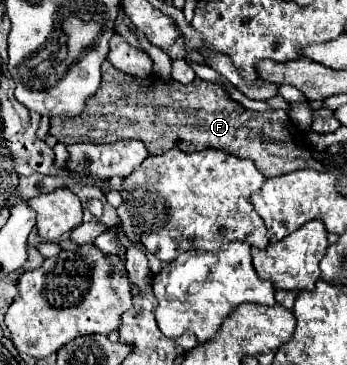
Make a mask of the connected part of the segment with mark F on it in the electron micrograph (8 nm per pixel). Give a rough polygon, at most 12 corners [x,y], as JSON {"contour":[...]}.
{"contour":[[102,63],[58,143],[138,139],[150,155],[226,151],[264,177],[312,161],[282,109],[252,111],[204,79]]}

